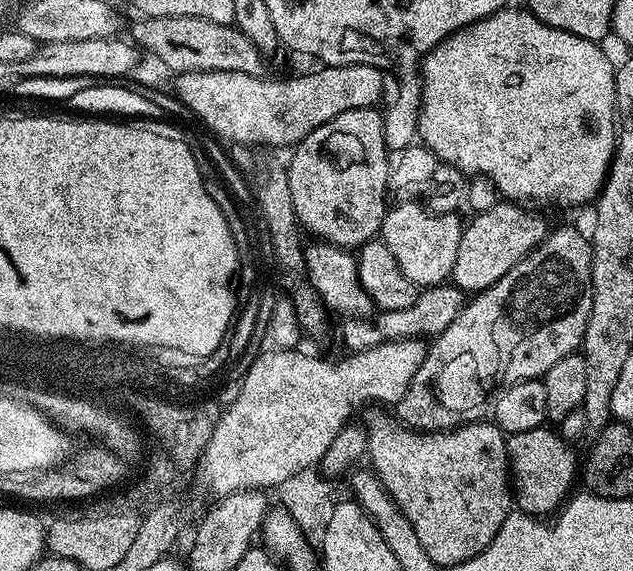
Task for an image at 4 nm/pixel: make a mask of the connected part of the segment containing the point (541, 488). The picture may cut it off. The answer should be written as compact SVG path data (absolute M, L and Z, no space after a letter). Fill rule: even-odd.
M535 427L510 433L507 439L509 476L512 481L513 502L518 511L536 518L551 510L556 511L566 496L579 468L573 448L550 427Z

